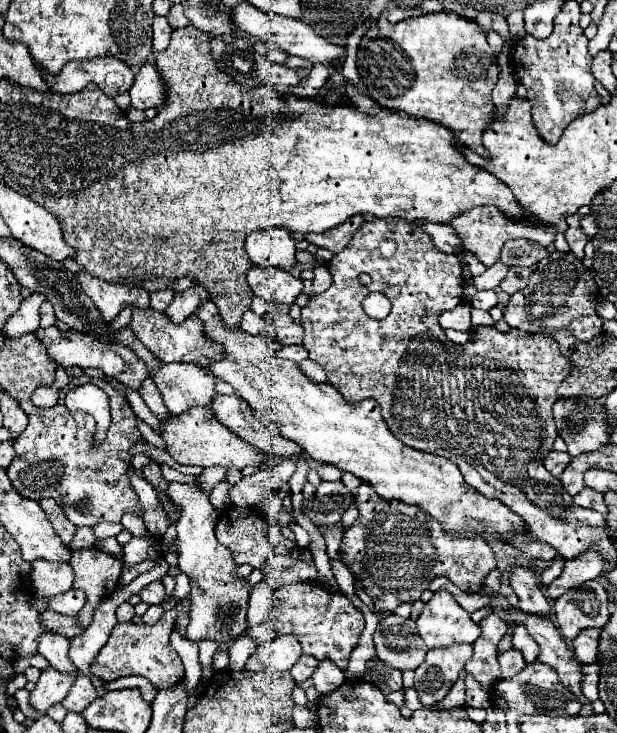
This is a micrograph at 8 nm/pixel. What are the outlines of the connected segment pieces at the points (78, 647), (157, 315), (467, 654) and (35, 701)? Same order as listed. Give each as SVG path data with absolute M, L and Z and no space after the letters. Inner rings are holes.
M161 557L156 561L155 568L153 570L149 570L149 572L145 572L145 574L141 574L141 576L137 576L131 584L127 584L127 586L119 586L109 598L105 598L99 606L97 606L97 610L95 610L95 616L93 616L93 622L89 624L89 628L83 632L83 634L79 634L79 636L75 636L75 638L71 638L71 644L69 644L69 660L77 666L77 670L79 670L79 674L85 674L85 676L89 676L91 678L91 682L93 682L93 686L95 686L95 690L97 690L97 694L105 694L107 692L107 688L105 688L105 684L103 684L103 680L99 680L97 676L93 676L91 674L91 670L89 670L89 666L91 666L91 662L95 660L95 654L105 646L105 642L107 642L107 638L109 638L109 634L111 634L111 630L113 630L113 626L117 624L117 618L115 618L115 610L117 610L117 606L119 604L123 604L123 602L127 602L127 598L131 596L131 594L137 594L143 586L147 586L149 582L153 582L153 580L159 580L161 576L165 576L167 574L167 570L169 570L169 565L166 560Z
M135 308L133 318L131 318L131 330L163 364L197 362L199 366L207 366L209 360L219 360L223 356L221 344L203 340L203 322L195 314L185 318L185 322L175 324L175 322L169 322L169 318L165 318L165 312L159 312L153 308L147 308L147 310Z
M471 644L429 650L425 662L415 670L415 690L425 706L433 706L451 690L465 662L473 656Z
M49 666L41 672L41 678L39 678L35 690L31 692L29 702L37 710L47 712L49 706L61 702L67 696L67 692L71 690L73 684L75 684L75 678L69 678L69 674L61 674L59 670L53 670Z

